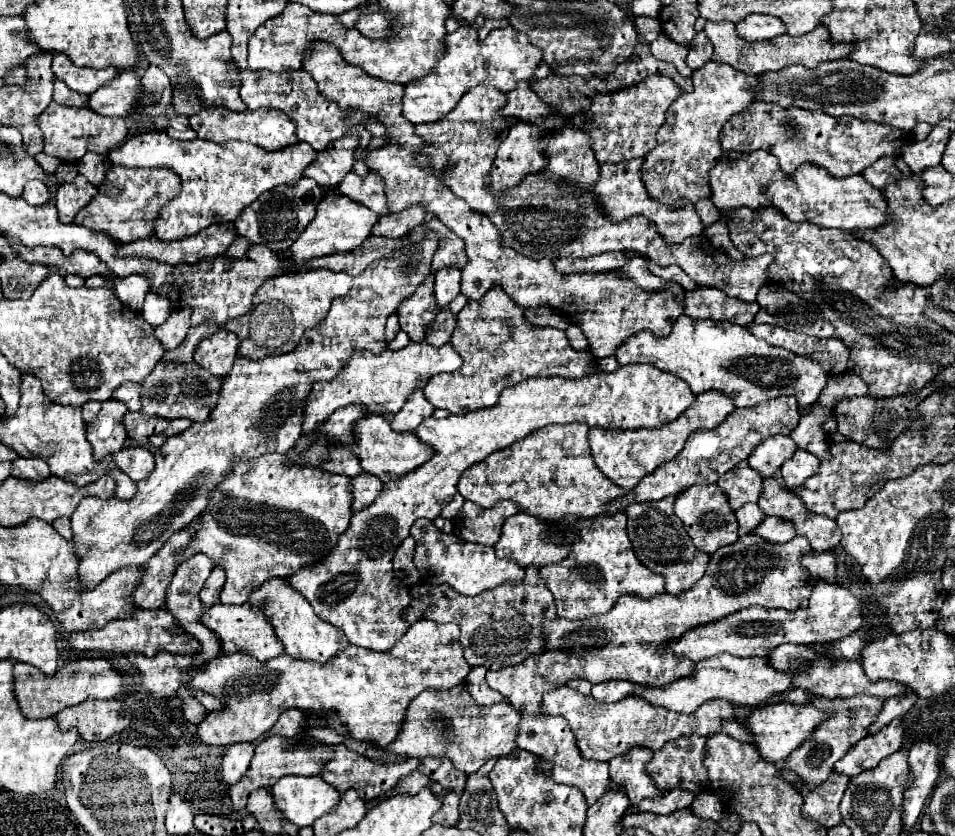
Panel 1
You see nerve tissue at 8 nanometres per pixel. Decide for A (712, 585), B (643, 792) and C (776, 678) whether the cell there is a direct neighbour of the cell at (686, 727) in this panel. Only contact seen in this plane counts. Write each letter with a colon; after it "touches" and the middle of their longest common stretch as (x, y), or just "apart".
A: touches (567, 726)
B: touches (631, 749)
C: touches (677, 711)

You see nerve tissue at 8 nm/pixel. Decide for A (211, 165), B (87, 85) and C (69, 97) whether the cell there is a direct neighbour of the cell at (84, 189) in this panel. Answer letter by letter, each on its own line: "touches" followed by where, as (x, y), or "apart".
A: apart
B: apart
C: apart

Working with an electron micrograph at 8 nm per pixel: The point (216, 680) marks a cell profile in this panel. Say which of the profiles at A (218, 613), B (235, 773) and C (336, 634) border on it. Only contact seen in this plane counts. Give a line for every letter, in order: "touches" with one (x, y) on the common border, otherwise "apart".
A: touches (252, 656)
B: touches (239, 741)
C: touches (315, 661)

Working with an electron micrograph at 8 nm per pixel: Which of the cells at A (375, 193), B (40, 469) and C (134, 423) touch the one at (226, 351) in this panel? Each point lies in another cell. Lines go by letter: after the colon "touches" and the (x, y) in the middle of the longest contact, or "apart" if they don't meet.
A: apart
B: apart
C: apart

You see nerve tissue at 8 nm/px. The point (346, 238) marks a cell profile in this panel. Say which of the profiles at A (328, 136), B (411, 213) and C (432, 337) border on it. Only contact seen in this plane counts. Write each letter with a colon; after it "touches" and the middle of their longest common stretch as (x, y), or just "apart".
A: apart
B: touches (374, 225)
C: apart

